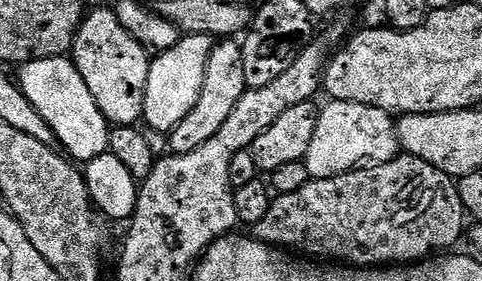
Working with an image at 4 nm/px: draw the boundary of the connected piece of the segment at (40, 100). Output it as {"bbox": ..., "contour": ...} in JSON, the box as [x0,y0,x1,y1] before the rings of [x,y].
{"bbox":[16,56,111,163],"contour":[[[67,56],[42,58],[40,61],[21,64],[16,81],[28,101],[56,133],[59,146],[78,163],[87,163],[109,152],[111,124],[101,113],[95,98],[89,92],[73,60]]]}

